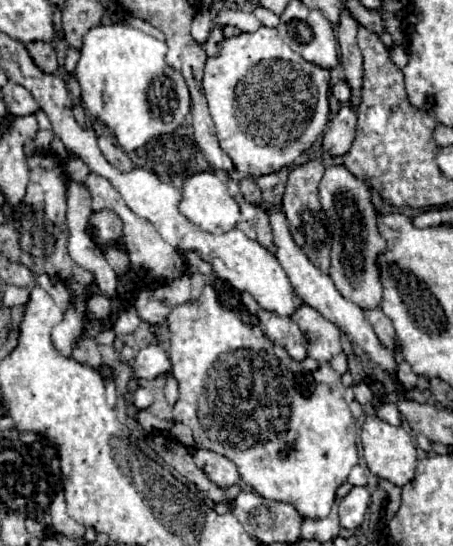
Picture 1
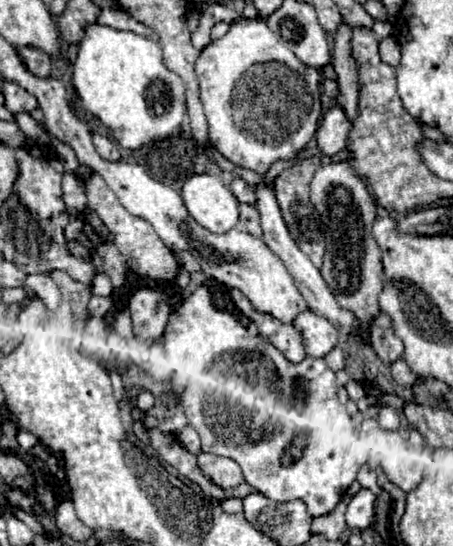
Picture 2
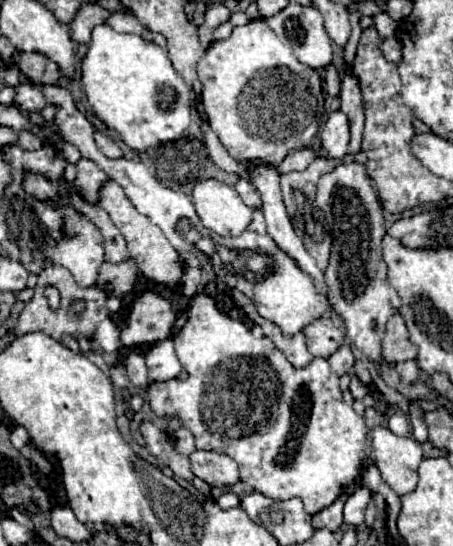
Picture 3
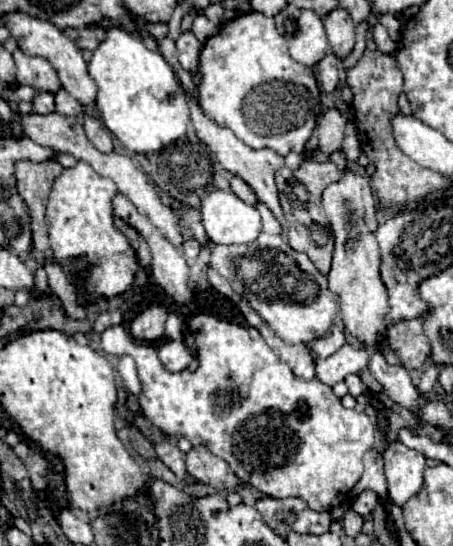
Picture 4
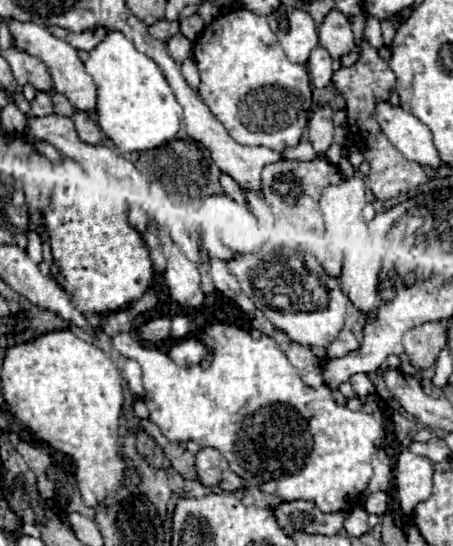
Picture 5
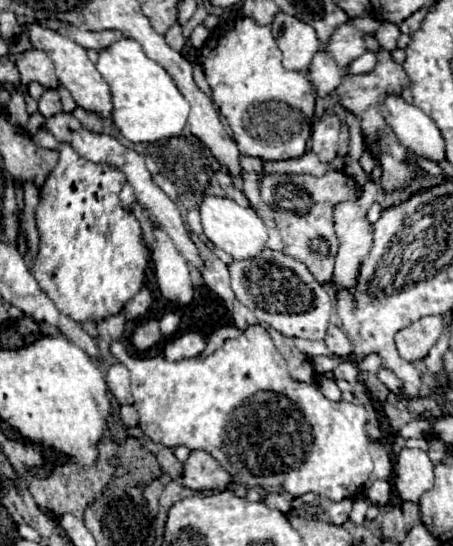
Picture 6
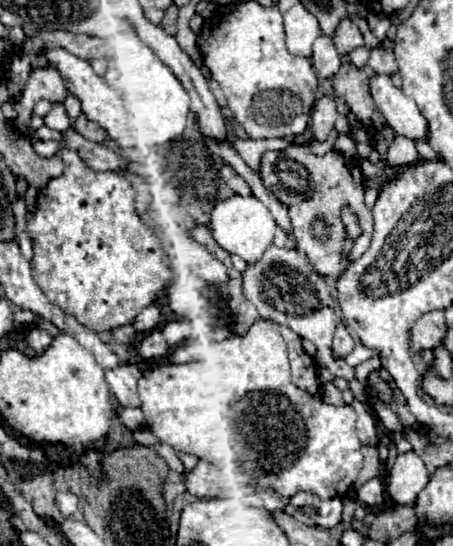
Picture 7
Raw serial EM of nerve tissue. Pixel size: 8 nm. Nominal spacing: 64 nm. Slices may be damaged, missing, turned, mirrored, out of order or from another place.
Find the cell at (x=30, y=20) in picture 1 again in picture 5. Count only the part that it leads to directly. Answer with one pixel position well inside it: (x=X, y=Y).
(x=69, y=75)

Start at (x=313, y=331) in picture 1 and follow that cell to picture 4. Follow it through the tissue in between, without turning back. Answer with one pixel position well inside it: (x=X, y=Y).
(x=334, y=341)

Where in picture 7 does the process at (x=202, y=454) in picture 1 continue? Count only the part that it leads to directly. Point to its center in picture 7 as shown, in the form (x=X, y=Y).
(x=205, y=482)

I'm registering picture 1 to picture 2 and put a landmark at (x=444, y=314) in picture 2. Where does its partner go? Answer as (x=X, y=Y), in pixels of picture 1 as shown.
(x=449, y=315)

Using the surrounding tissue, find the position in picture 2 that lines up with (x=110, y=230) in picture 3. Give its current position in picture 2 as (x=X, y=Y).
(x=105, y=229)

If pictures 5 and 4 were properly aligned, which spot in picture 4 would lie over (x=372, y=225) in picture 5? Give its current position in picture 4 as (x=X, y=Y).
(x=380, y=225)

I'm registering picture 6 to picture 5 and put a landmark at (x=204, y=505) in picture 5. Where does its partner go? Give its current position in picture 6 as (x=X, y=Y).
(x=193, y=507)

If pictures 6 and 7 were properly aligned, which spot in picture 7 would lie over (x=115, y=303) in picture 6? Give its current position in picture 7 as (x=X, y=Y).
(x=121, y=310)

